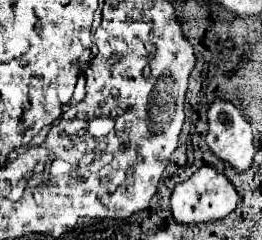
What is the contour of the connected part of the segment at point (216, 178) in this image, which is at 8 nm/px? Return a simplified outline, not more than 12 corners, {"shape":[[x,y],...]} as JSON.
{"shape":[[211,165],[171,193],[179,223],[215,221],[237,205],[233,183]]}

